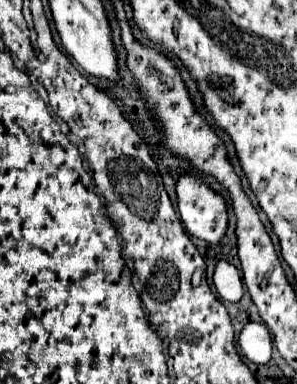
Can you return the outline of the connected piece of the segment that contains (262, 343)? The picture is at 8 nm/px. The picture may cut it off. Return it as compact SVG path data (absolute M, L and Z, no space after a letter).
M249 323L239 337L239 345L247 359L253 363L269 361L269 331L261 323Z

